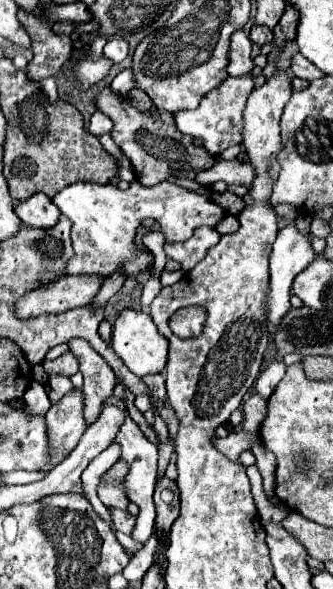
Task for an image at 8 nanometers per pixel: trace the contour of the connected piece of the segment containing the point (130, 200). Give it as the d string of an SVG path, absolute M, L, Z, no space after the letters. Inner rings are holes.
M134 180L126 190L120 190L112 184L102 186L92 182L76 182L58 192L52 202L60 208L64 216L74 222L74 256L68 260L62 272L64 276L96 274L100 278L108 278L116 270L122 270L124 276L130 278L148 270L152 266L152 254L142 252L136 244L138 228L146 218L152 218L160 224L164 244L184 242L194 234L198 226L216 226L224 218L224 210L212 200L170 182L160 182L156 186L148 187Z

